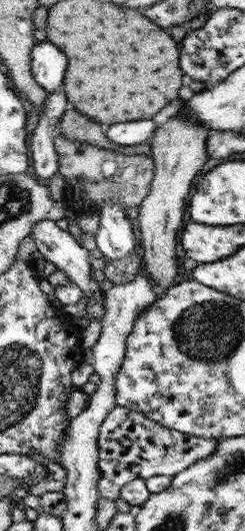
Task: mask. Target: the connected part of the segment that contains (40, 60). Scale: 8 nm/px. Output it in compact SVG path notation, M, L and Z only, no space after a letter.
M38 42L31 50L31 73L34 81L47 93L55 93L62 85L66 71L66 55L52 43Z

